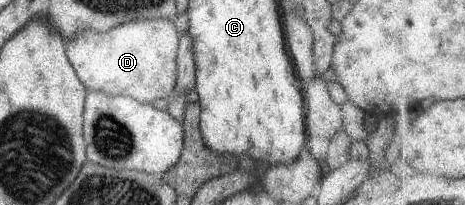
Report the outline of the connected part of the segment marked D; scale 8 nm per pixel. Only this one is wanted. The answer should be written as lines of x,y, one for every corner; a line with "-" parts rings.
170,18
129,21
107,33
83,31
64,41
65,55
77,79
87,89
103,93
129,95
135,101
151,104
153,99
167,99
175,87
176,49
179,37

